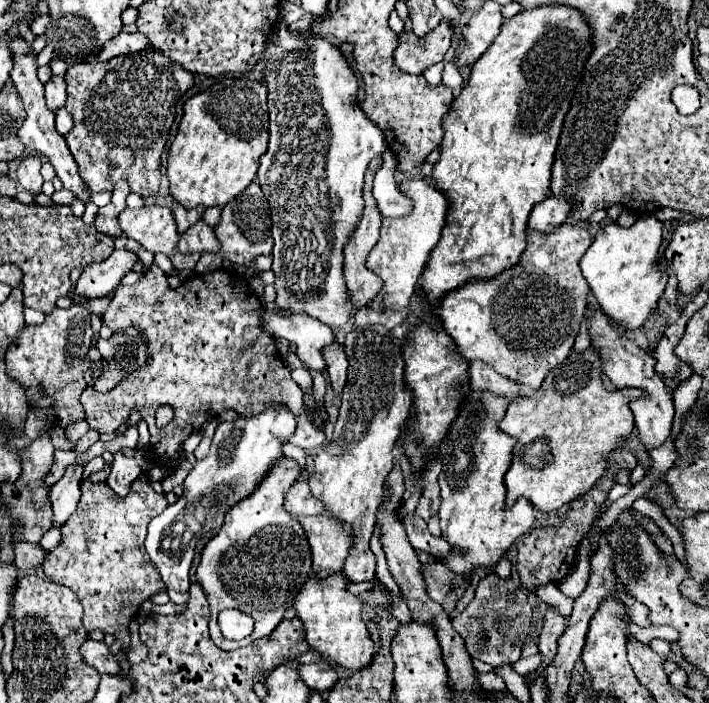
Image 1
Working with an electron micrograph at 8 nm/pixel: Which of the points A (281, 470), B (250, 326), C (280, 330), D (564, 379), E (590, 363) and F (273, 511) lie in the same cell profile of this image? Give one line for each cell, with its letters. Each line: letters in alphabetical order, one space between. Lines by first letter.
A F
B
C
D E

